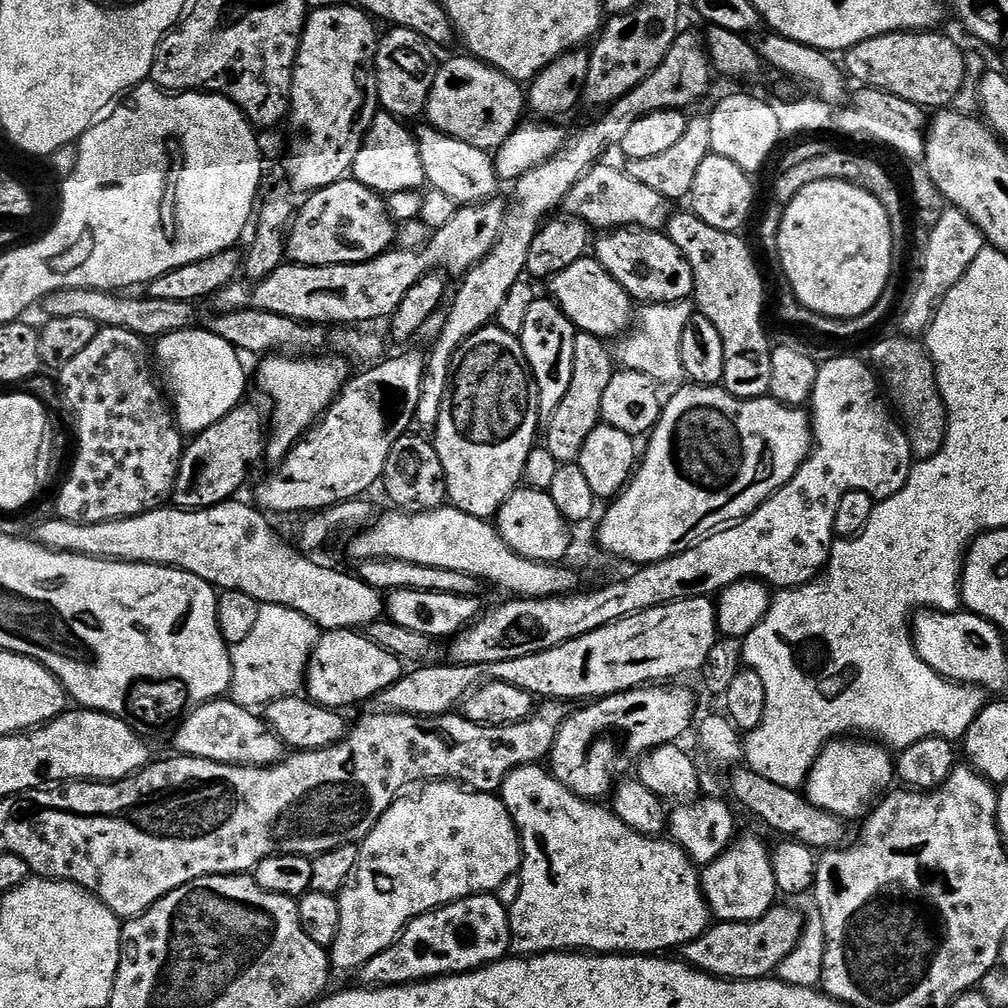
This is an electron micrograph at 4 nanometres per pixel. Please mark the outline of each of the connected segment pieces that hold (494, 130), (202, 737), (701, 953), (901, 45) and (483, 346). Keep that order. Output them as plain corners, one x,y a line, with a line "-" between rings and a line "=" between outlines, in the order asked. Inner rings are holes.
471,54
456,56
439,65
434,78
434,86
430,90
426,120
433,128
445,132
448,136
458,138
462,142
470,142
470,146
478,146
485,150
501,148
510,138
510,134
516,131
521,123
520,115
526,112
526,92
517,81
510,79
505,72
499,72
489,64
484,64
=
231,698
212,700
200,708
193,708
179,721
178,727
175,751
182,756
265,768
267,764
278,763
286,755
284,740
278,738
278,734
274,734
255,711
238,706
=
773,906
762,918
757,920
730,920
716,922
709,926
697,940
684,945
682,956
686,963
695,971
705,972
711,976
719,976
722,980
763,980
771,977
779,969
790,950
798,946
804,933
805,913
796,908
780,908
=
940,30
923,32
891,32
878,38
870,38
858,46
848,49
842,56
842,68
849,77
857,80
857,85
881,88
883,92
894,94
911,104
917,104
925,110
944,110
955,101
958,90
966,78
965,49
960,49
=
497,326
475,332
456,352
448,397
444,399
442,414
434,429
436,453
442,462
451,507
480,520
495,517
512,492
521,487
526,458
530,458
537,443
536,427
539,424
541,427
540,410
534,399
533,376
520,345
520,337
512,336

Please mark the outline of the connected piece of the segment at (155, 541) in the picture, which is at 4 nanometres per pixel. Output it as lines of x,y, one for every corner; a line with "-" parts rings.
233,498
213,508
201,508
199,512
190,512
187,508
175,506
161,506
137,516
106,522
70,522
53,515
52,520
44,520
37,526
34,539
36,543
55,552
82,554
86,558
121,560
127,564
161,564
167,568
181,568
202,578
217,590
250,594
250,598
254,598
261,605
273,604
298,610
298,614
313,620
317,628
324,632
364,630
385,615
385,597
378,590
374,590
374,586
366,586
366,582
362,582
359,575
352,573
351,576
348,572
339,572
336,568
327,568
326,565
311,560
308,557
311,555
305,554
299,547
291,548
272,529
272,524
268,521
271,519
259,507
249,504
243,504
240,498

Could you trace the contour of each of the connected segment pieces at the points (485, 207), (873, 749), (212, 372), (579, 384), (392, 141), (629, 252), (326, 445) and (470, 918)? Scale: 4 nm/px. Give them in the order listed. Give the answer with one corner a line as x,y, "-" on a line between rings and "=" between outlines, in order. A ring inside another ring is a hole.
493,198
486,201
485,204
465,204
457,207
450,222
446,222
446,226
437,228
431,233
428,243
423,248
419,250
389,250
383,252
378,258
367,260
361,264
306,266
285,262
280,265
278,270
274,270
274,274
270,274
264,280
255,281
253,284
248,282
228,284
214,297
215,311
217,313
237,312
243,308
254,307
270,314
282,314
291,320
302,320
305,324
323,324
325,326
356,326
361,323
359,320
380,320
383,316
384,319
391,318
398,310
402,298
406,298
409,290
427,273
439,270
449,277
452,275
460,278
478,262
482,262
482,258
486,258
486,254
490,254
490,250
498,242
500,232
504,228
505,213
505,201
500,201
500,198
=
837,738
821,750
814,762
806,781
806,795
811,804
845,822
859,821
893,787
895,775
893,753
883,743
872,738
=
200,327
171,332
154,344
154,360
162,373
162,384
170,397
176,422
184,434
202,433
226,418
245,399
244,387
250,384
237,348
207,327
=
577,331
574,338
574,372
570,381
570,388
566,392
561,404
558,406
547,421
548,440
546,447
550,450
550,454
554,454
556,463
574,464
577,463
582,454
582,448
586,446
586,438
590,438
590,432
594,430
597,424
601,423
600,411
602,410
602,394
606,394
606,386
610,386
610,378
614,371
614,356
608,353
608,348
603,339
589,332
=
377,111
351,170
351,175
359,184
365,184
367,188
381,194
415,192
425,187
422,154
418,152
418,142
413,129
408,129
404,124
407,123
403,119
391,116
389,112
=
617,228
603,233
600,241
595,241
594,256
608,271
633,301
641,305
682,304
693,299
694,270
690,262
674,246
674,242
663,231
655,232
645,228
=
408,352
405,356
396,356
393,360
389,358
381,359
379,362
373,363
365,372
360,372
351,377
348,383
345,384
344,389
341,390
336,401
328,408
328,411
320,417
318,423
309,431
304,439
292,445
292,449
288,452
285,460
279,461
277,472
272,472
260,484
260,489
256,492
255,503
259,505
265,513
273,514
272,512
308,512
304,514
316,514
321,510
327,510
337,506
343,506
349,502
355,501
355,496
360,496
363,492
368,492
372,487
381,483
384,471
386,470
386,458
390,458
390,450
394,450
394,442
398,442
398,438
409,435
410,429
413,427
416,411
418,410
418,398
422,390
422,378
424,377
424,361
426,359
425,353
=
499,895
468,896
465,900
456,900
453,904
435,908
434,911
411,920
389,948
382,950
382,954
374,954
374,958
370,958
370,962
359,969
359,983
372,988
393,988
395,984
414,984
421,980
435,980
438,976
475,972
486,964
505,959
509,955
511,942
508,908

